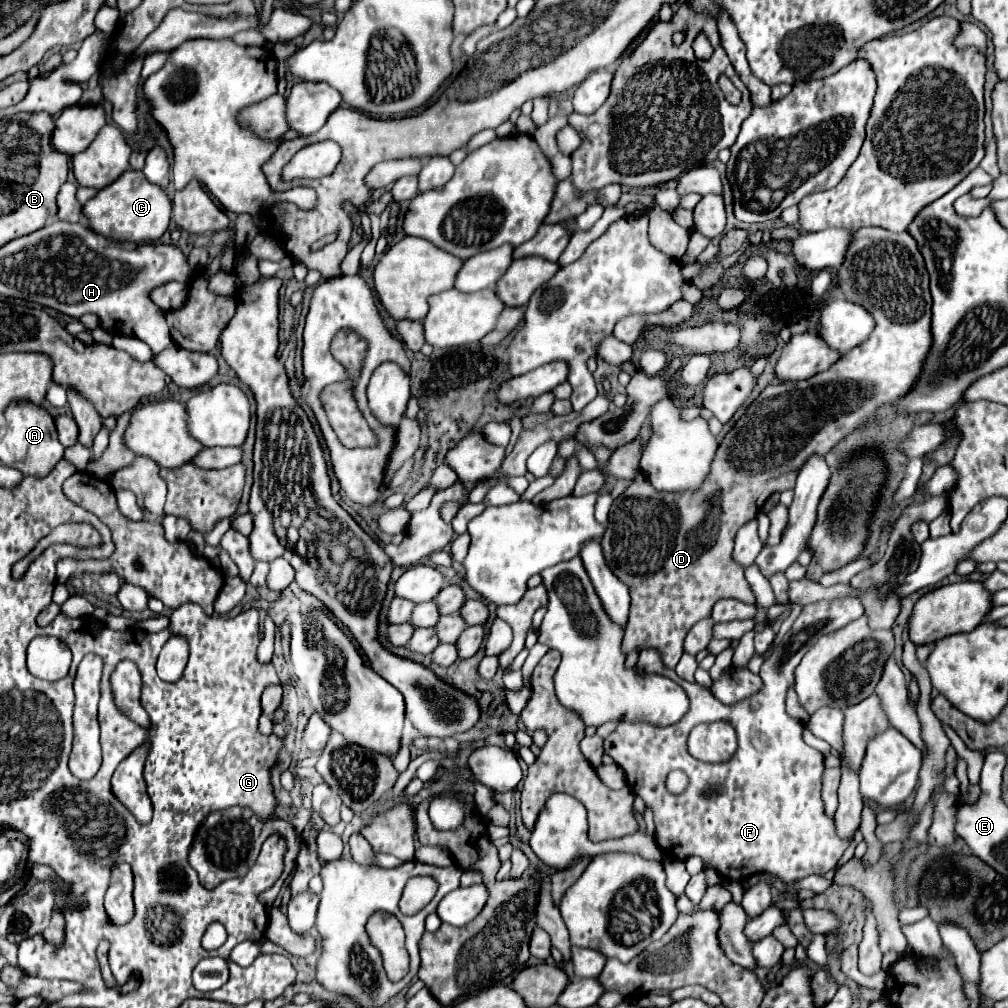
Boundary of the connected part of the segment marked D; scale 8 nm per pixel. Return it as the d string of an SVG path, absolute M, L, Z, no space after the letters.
M876 226L862 228L862 232L856 234L856 244L848 250L846 264L838 270L838 286L848 300L872 312L876 320L872 338L842 354L842 360L826 372L800 382L768 386L762 396L748 406L744 418L740 418L720 442L708 484L704 484L696 496L656 492L638 472L632 484L612 502L608 528L602 536L602 550L608 566L630 588L632 596L630 616L624 628L624 652L632 652L634 648L656 648L660 650L664 664L674 668L684 654L684 638L688 630L698 620L712 614L716 600L736 598L744 604L754 604L756 598L744 578L744 570L732 560L736 532L758 516L764 502L774 492L794 488L796 476L810 456L826 456L834 444L856 428L874 424L878 408L896 404L918 384L934 340L930 280L914 236L910 236L910 232L894 234Z

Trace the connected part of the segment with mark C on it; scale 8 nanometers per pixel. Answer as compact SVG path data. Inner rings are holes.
M126 170L108 188L100 190L92 200L88 200L84 212L90 220L90 228L96 234L116 242L152 242L168 230L172 218L172 200L166 188L150 184L142 172Z

